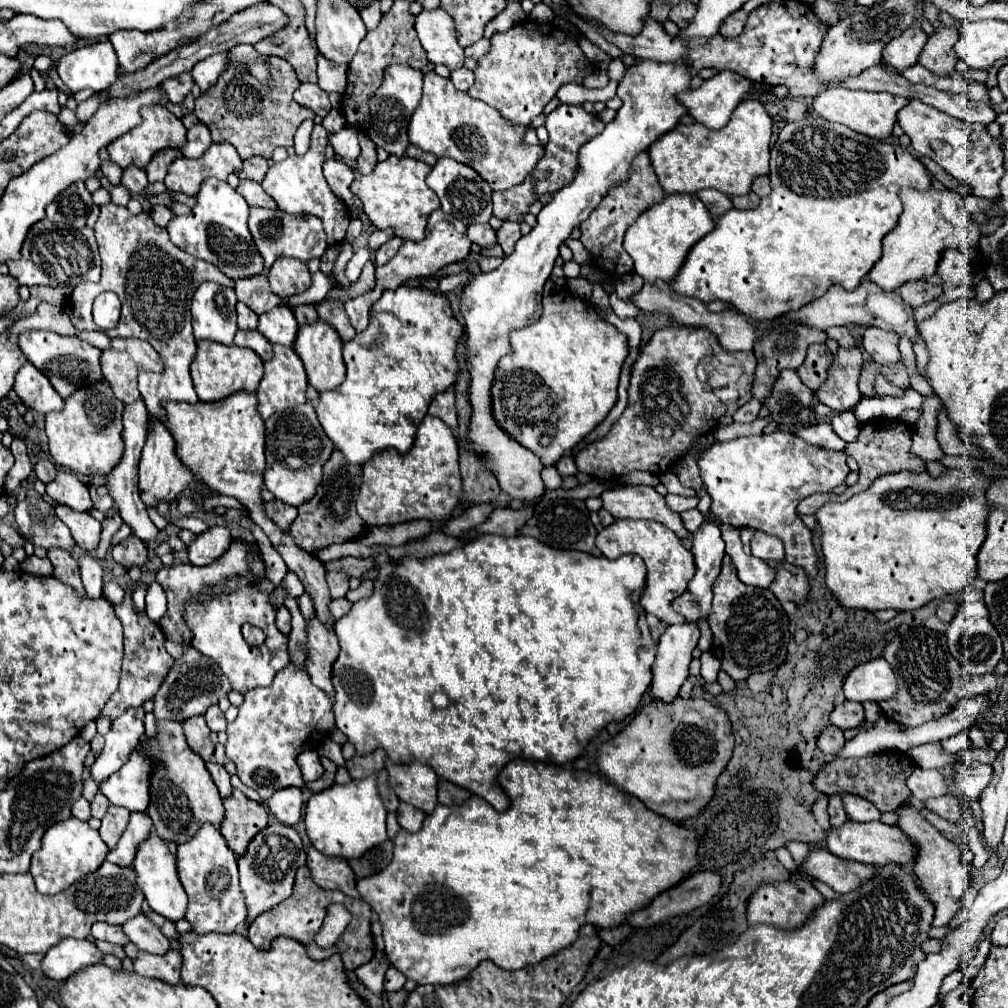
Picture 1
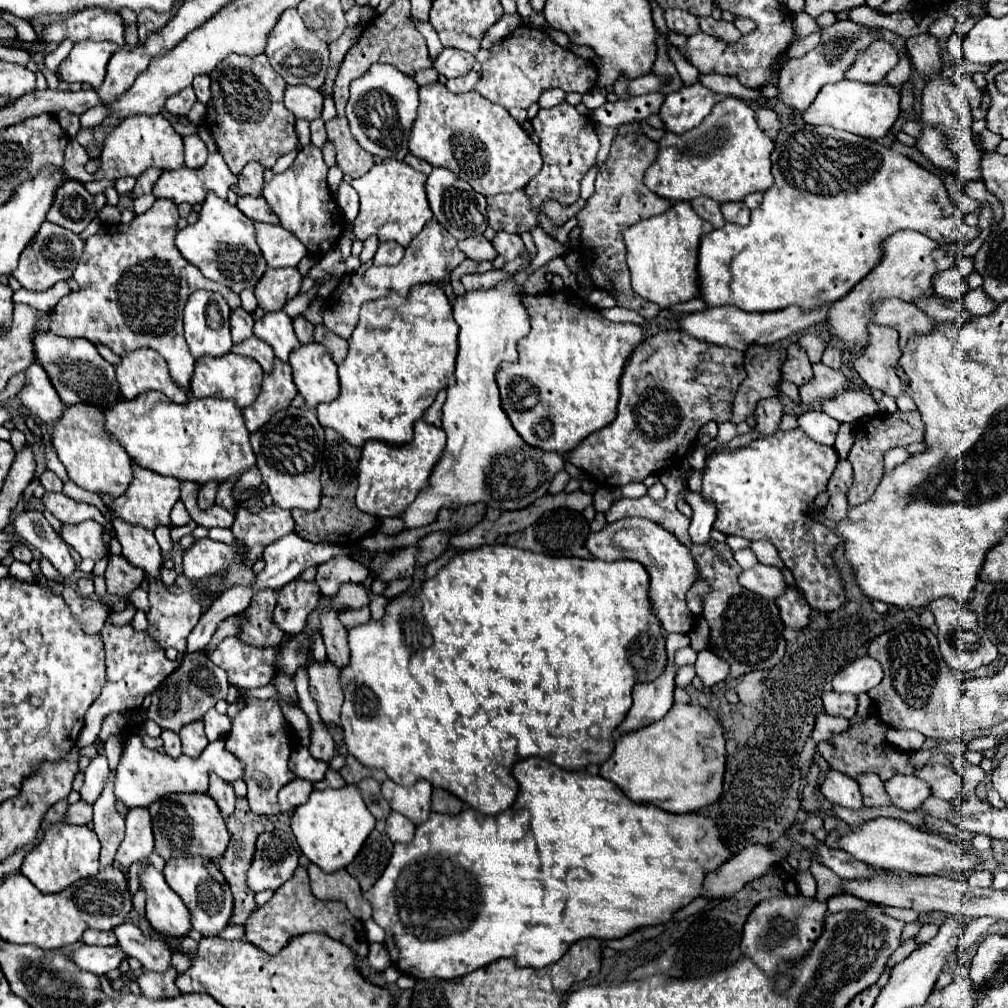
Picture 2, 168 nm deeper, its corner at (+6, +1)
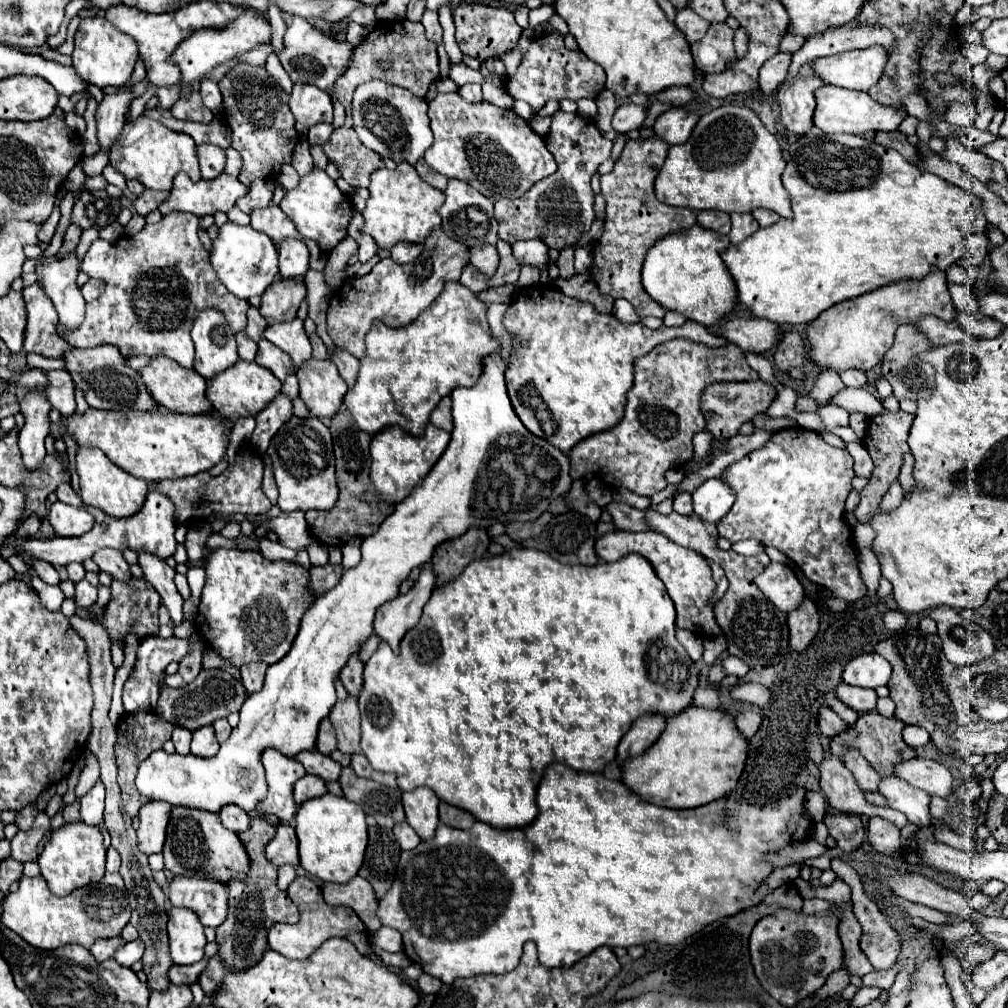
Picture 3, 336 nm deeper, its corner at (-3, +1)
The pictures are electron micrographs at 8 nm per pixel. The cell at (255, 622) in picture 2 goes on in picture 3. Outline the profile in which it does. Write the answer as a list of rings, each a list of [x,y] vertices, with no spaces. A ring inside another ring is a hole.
[[[214,549],[204,561],[206,583],[198,607],[198,633],[224,659],[236,667],[246,661],[278,663],[298,633],[300,619],[310,607],[308,571],[286,573],[282,561],[266,561],[260,553],[240,549]]]

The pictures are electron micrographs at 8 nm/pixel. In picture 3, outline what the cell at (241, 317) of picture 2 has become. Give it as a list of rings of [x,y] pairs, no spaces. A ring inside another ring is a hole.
[[[240,331],[240,333],[236,335],[236,341],[238,341],[238,355],[240,355],[240,359],[254,361],[254,355],[256,355],[256,343],[246,335],[246,331]]]

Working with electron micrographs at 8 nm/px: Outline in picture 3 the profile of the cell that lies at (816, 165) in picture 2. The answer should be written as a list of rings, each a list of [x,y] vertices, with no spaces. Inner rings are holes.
[[[814,135],[814,137],[796,137],[790,145],[788,145],[788,161],[782,173],[782,183],[790,195],[790,203],[792,203],[792,213],[794,217],[784,219],[780,217],[774,225],[768,227],[760,227],[754,235],[750,235],[748,239],[744,239],[740,245],[730,245],[728,249],[724,249],[720,253],[722,261],[726,263],[730,275],[734,277],[736,283],[736,293],[738,293],[738,303],[742,303],[746,309],[750,309],[754,315],[758,317],[772,317],[772,321],[778,323],[812,323],[822,311],[830,309],[836,303],[842,303],[846,299],[854,299],[858,295],[864,295],[872,289],[878,289],[882,285],[900,281],[900,279],[918,279],[924,277],[930,271],[930,265],[936,265],[938,269],[946,269],[950,267],[954,261],[960,258],[966,258],[971,265],[980,265],[982,259],[988,253],[988,245],[986,245],[986,237],[984,237],[984,229],[986,229],[986,217],[980,209],[980,201],[978,197],[970,195],[968,191],[960,189],[958,185],[946,183],[944,179],[940,179],[934,173],[926,173],[926,171],[914,171],[914,165],[910,161],[906,161],[898,151],[894,149],[886,149],[878,143],[874,143],[872,139],[860,137],[860,135]]]

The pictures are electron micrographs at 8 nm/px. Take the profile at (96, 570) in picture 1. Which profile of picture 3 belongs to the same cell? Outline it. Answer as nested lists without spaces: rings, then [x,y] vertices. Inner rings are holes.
[[[82,579],[82,581],[76,583],[76,595],[74,595],[74,599],[76,599],[78,607],[86,607],[86,609],[92,607],[96,603],[96,597],[98,597],[98,589],[94,585],[90,585],[86,579]]]

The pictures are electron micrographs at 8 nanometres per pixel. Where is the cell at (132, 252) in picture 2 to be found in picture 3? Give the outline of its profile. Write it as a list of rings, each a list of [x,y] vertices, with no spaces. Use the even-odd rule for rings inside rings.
[[[172,211],[164,215],[158,223],[146,225],[140,233],[134,237],[122,235],[116,243],[108,243],[104,239],[96,239],[86,257],[82,259],[80,269],[88,277],[100,277],[106,281],[104,293],[92,301],[86,303],[86,317],[84,323],[68,333],[60,333],[64,341],[68,341],[72,347],[96,347],[110,343],[118,347],[118,351],[124,357],[134,357],[134,355],[164,355],[174,361],[178,361],[184,369],[194,367],[194,345],[190,341],[190,329],[194,323],[194,317],[198,315],[200,309],[204,307],[216,307],[224,309],[226,319],[232,327],[232,333],[238,333],[246,327],[246,311],[248,311],[248,301],[234,297],[232,293],[226,293],[226,287],[214,277],[214,269],[210,269],[210,263],[206,261],[206,249],[200,243],[198,235],[198,217],[182,211]]]

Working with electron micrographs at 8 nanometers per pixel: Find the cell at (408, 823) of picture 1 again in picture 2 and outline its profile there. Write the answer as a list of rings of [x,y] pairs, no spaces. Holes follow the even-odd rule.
[[[391,813],[385,821],[385,833],[393,843],[409,843],[415,833],[415,825],[401,813]]]

